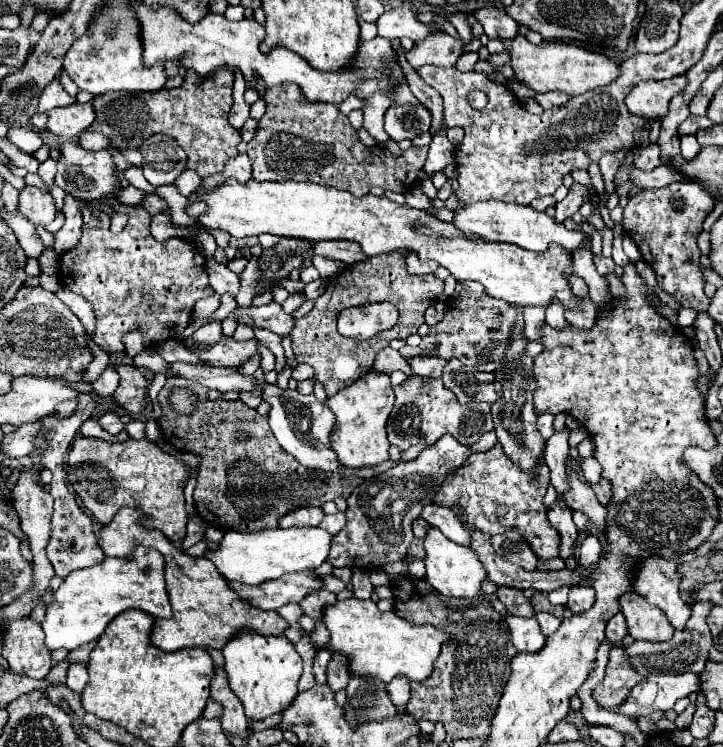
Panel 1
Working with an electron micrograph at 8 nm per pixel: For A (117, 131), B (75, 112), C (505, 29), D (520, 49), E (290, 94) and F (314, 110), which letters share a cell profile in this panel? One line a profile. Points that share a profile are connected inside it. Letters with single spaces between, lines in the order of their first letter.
A
B
C
D
E F

